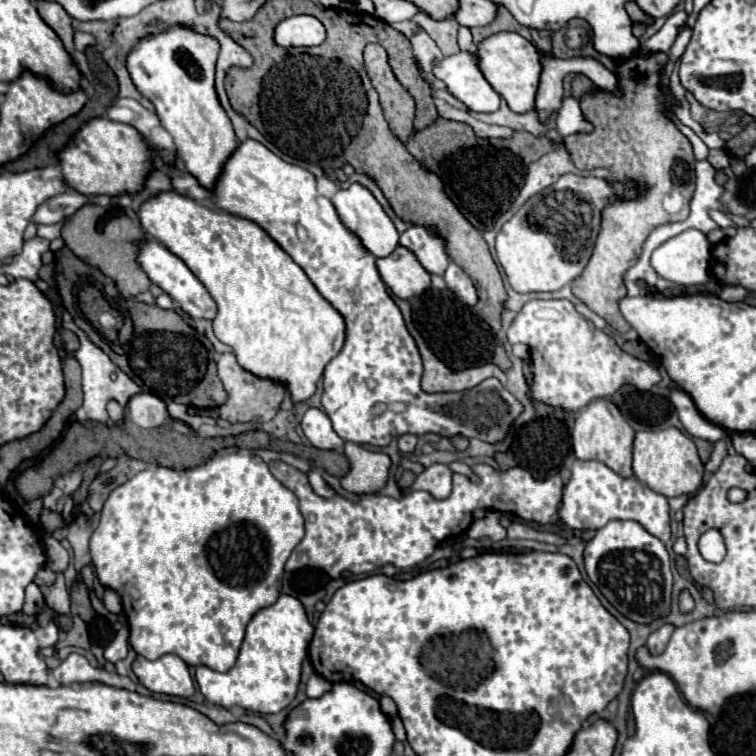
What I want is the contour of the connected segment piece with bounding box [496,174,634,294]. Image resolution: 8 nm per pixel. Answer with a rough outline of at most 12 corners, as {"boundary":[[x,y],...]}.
{"boundary":[[564,174],[496,234],[512,290],[556,292],[580,276],[614,194]]}

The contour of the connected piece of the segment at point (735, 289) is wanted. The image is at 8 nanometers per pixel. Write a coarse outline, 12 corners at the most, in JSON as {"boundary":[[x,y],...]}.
{"boundary":[[724,286],[724,302],[744,302],[750,292],[742,286]]}

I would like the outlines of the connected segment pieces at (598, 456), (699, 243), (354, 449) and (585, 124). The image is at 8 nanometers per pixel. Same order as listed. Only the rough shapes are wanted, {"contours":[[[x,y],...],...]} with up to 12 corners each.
{"contours":[[[608,398],[576,414],[576,458],[632,476],[632,426]],[[686,230],[650,256],[664,280],[710,280],[710,242]],[[346,442],[344,490],[378,492],[386,484],[390,458]],[[564,98],[556,112],[556,132],[566,138],[588,134],[576,98]]]}

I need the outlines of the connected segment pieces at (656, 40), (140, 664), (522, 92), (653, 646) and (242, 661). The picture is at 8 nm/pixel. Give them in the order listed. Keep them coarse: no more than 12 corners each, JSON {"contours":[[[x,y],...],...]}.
{"contours":[[[674,12],[642,42],[642,54],[668,52],[688,14]],[[174,654],[136,656],[132,670],[152,692],[194,694],[188,666]],[[516,32],[476,44],[484,78],[510,110],[534,108],[540,52]],[[662,624],[646,642],[652,654],[666,648],[674,624]],[[282,594],[250,620],[228,672],[198,666],[216,706],[276,714],[314,628]]]}

